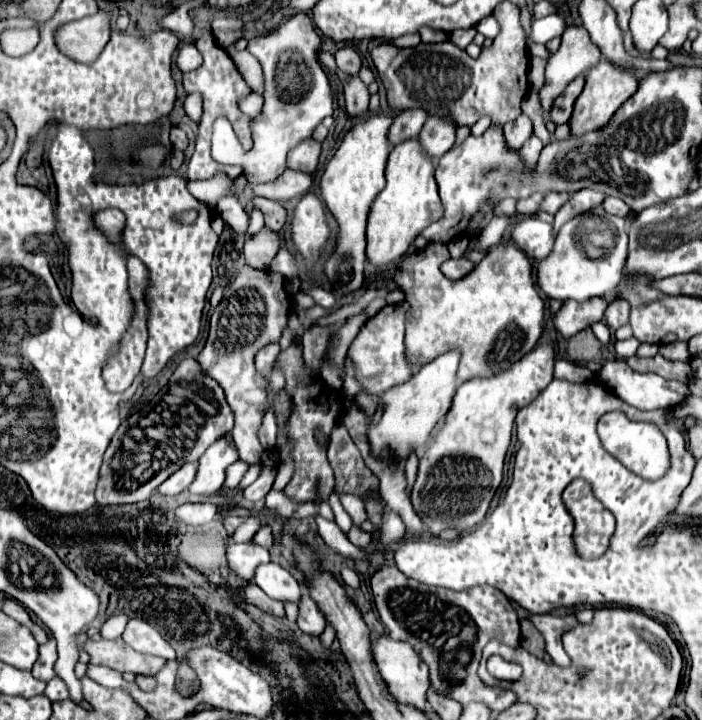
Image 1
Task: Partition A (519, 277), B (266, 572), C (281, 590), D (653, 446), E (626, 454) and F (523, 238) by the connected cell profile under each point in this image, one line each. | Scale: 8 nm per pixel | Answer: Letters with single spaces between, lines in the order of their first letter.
A
B C
D E
F

